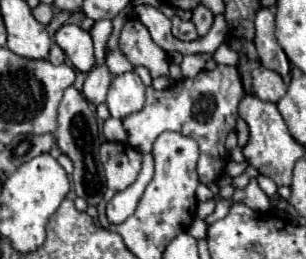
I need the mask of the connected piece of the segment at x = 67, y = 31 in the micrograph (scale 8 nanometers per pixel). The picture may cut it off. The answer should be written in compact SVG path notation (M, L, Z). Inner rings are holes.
M64 24L56 30L54 42L64 50L74 68L80 72L90 72L94 68L94 46L90 34L74 24Z

